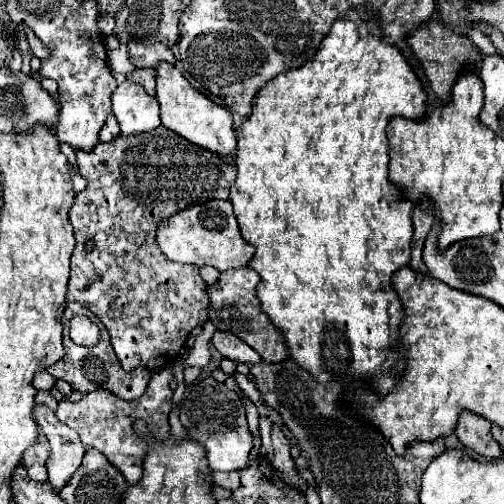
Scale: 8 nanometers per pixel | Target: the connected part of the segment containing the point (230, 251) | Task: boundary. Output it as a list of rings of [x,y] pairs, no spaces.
[[[211,200],[207,204],[191,206],[177,216],[171,216],[165,224],[159,226],[157,244],[161,252],[181,264],[195,264],[195,266],[213,266],[219,272],[231,268],[245,268],[255,254],[255,248],[241,238],[233,204],[229,200]]]

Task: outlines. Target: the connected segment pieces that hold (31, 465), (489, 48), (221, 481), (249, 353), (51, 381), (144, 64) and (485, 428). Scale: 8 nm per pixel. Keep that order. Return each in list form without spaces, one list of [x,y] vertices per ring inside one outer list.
[[[39,432],[37,442],[23,452],[23,466],[27,468],[27,474],[31,480],[35,480],[35,482],[47,480],[47,468],[45,468],[47,456],[49,456],[49,442]]]
[[[469,29],[467,32],[467,37],[475,46],[477,46],[478,50],[483,55],[493,55],[493,54],[500,54],[500,52],[493,46],[491,41],[488,39],[487,36],[485,36],[482,32],[475,30],[475,29]]]
[[[213,472],[213,483],[216,486],[220,486],[231,491],[236,490],[240,486],[239,472]]]
[[[215,332],[211,342],[225,358],[229,358],[233,362],[243,362],[243,364],[261,362],[261,356],[251,346],[247,346],[243,340],[239,340],[237,336],[233,336],[229,332]]]
[[[41,370],[41,372],[35,374],[35,378],[33,378],[33,386],[35,386],[37,390],[51,390],[51,388],[55,386],[55,378],[53,378],[49,372]]]
[[[129,42],[129,54],[131,54],[131,62],[137,68],[157,68],[159,62],[175,64],[175,56],[171,48],[167,48],[161,42],[155,42],[155,44]]]
[[[473,412],[461,414],[455,434],[465,448],[477,452],[479,456],[483,456],[487,460],[497,460],[503,456],[501,446],[491,436],[491,422]]]

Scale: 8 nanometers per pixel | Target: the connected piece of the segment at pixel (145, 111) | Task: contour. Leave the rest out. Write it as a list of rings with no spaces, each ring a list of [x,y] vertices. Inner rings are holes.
[[[121,82],[113,94],[113,116],[119,122],[121,134],[141,134],[155,130],[159,122],[159,102],[149,96],[141,84],[133,82]]]

